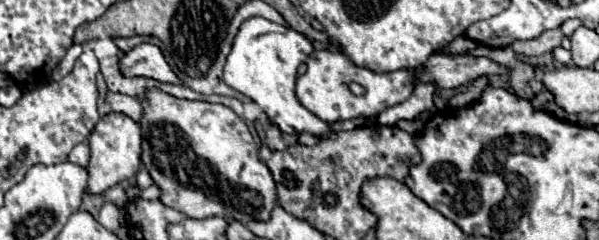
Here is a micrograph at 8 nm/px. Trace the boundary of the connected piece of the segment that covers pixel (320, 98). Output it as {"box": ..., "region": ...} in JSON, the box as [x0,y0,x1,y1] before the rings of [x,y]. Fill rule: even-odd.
{"box":[296,49,414,123],"region":[[[334,49],[314,51],[308,57],[306,65],[308,65],[308,71],[302,77],[298,77],[298,81],[296,81],[298,101],[308,111],[312,111],[318,119],[322,119],[326,123],[354,119],[354,117],[362,117],[362,115],[364,117],[378,115],[384,109],[406,101],[414,89],[412,75],[408,75],[410,69],[400,69],[400,71],[392,71],[392,73],[374,73],[364,67],[356,67],[346,55],[342,55],[340,51],[334,51]],[[350,81],[360,83],[366,89],[366,93],[364,95],[350,93],[346,89]]]}

